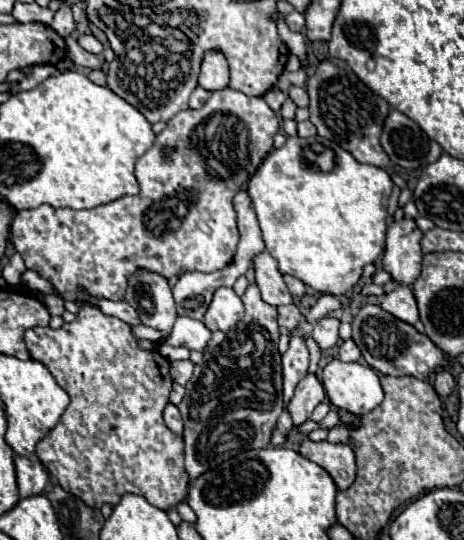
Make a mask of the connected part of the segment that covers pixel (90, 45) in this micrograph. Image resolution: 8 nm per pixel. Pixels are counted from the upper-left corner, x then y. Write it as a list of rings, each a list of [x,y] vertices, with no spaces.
[[[92,34],[82,35],[78,39],[78,43],[86,51],[91,52],[93,54],[100,54],[104,48],[102,43]]]

